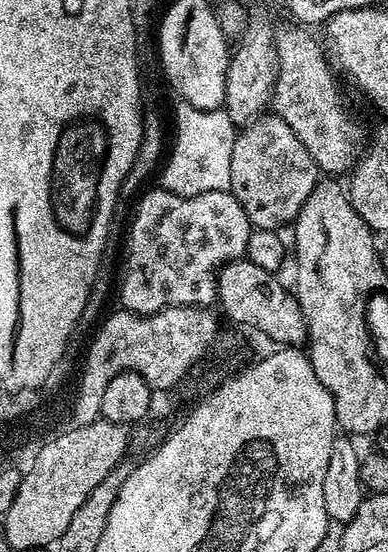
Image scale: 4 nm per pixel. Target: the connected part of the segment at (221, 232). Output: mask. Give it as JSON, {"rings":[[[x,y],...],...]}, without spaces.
{"rings":[[[155,186],[137,204],[133,225],[129,228],[129,253],[125,256],[125,277],[121,280],[120,307],[140,316],[150,316],[162,308],[209,308],[217,304],[217,274],[221,267],[242,259],[249,236],[255,231],[243,206],[232,192],[211,190],[209,193],[183,197]]]}

